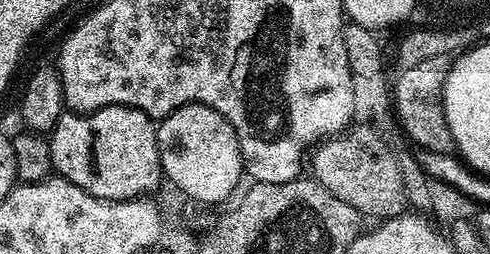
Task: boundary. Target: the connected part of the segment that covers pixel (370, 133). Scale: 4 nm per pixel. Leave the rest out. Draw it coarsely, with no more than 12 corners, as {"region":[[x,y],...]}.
{"region":[[353,124],[311,151],[311,177],[365,219],[409,209],[393,147]]}

